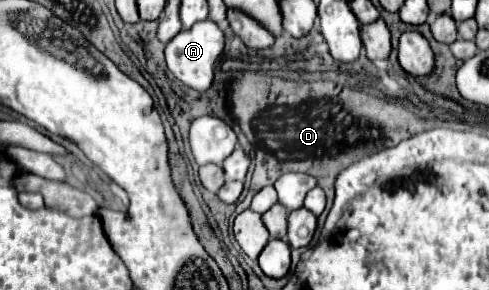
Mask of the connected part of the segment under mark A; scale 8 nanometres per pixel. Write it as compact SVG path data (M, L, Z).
M205 19L205 21L195 23L191 29L183 29L179 35L175 35L165 47L165 59L167 59L169 71L183 85L197 89L197 91L207 91L211 87L211 81L213 81L215 63L217 63L219 55L223 53L223 49L225 49L223 31L217 27L215 21Z

